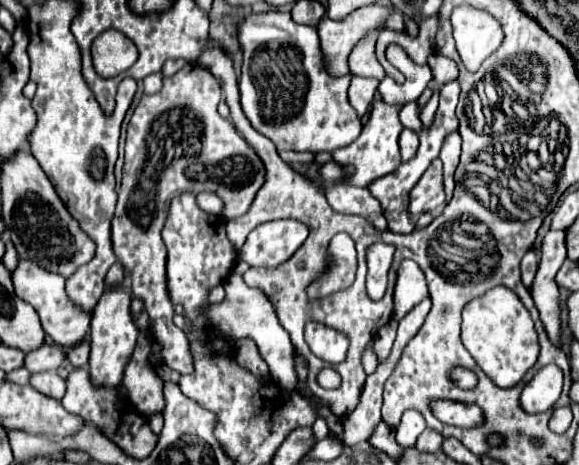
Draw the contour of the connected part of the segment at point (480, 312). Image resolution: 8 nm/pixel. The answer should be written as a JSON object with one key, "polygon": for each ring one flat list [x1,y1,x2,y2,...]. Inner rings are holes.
{"polygon":[[504,286,492,288,464,306,462,344,492,382,502,388,520,382,539,354,538,336,528,310,518,296]]}

